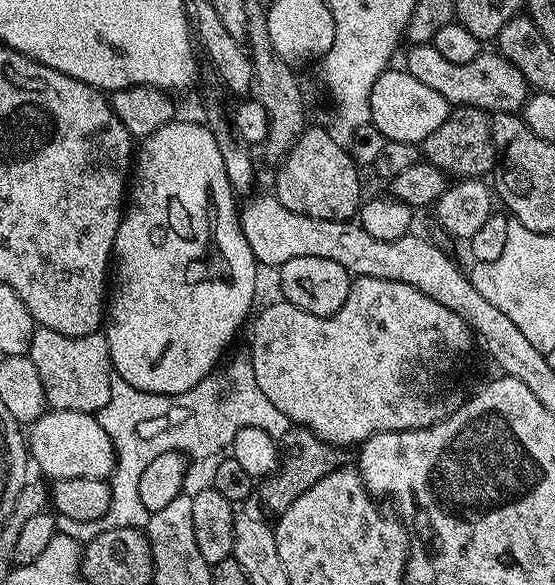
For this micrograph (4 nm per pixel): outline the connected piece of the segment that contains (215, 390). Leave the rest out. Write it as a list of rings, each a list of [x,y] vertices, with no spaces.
[[[251,359],[236,360],[228,368],[225,376],[213,374],[198,386],[182,394],[162,398],[150,398],[150,392],[134,394],[130,382],[113,375],[110,382],[110,402],[102,406],[98,414],[99,422],[116,451],[116,464],[113,466],[110,483],[110,510],[103,520],[94,522],[74,522],[74,518],[59,517],[56,530],[59,535],[69,536],[81,542],[94,539],[105,528],[134,527],[147,529],[150,513],[142,506],[142,497],[138,494],[138,482],[142,482],[142,473],[158,454],[183,452],[185,457],[212,456],[215,452],[227,449],[234,442],[238,430],[257,428],[266,430],[279,442],[292,429],[293,422],[270,403],[270,398],[262,394],[258,387],[258,378],[254,378],[254,366]]]

